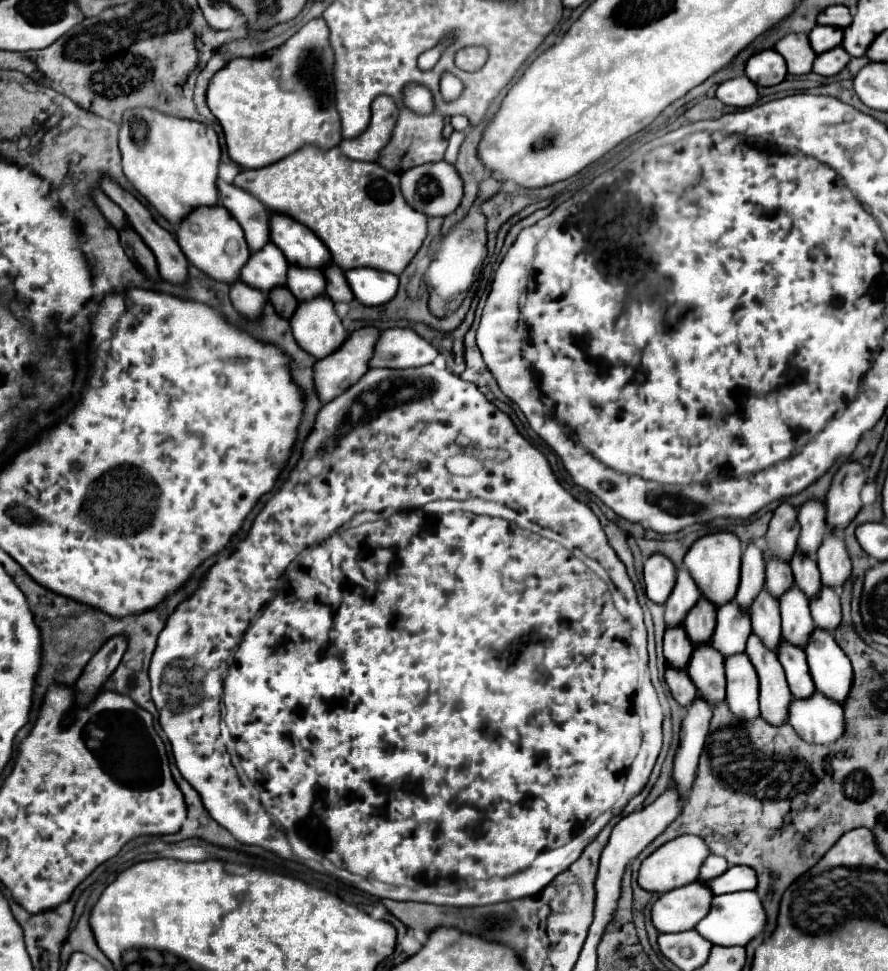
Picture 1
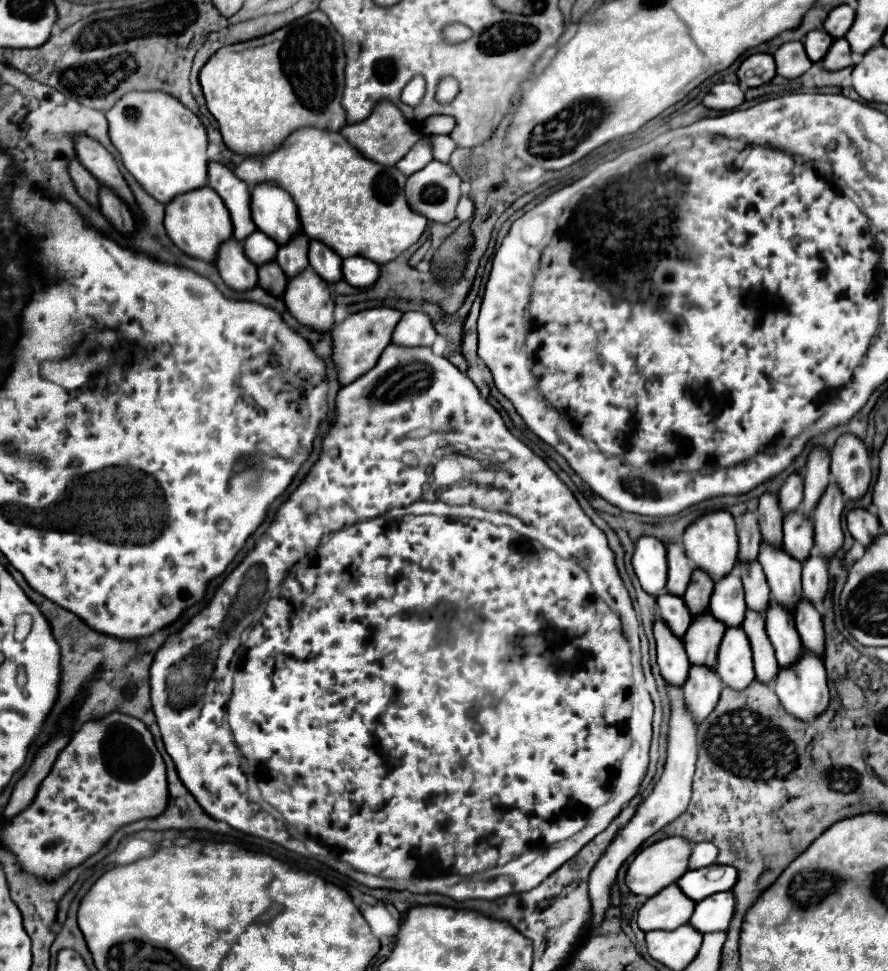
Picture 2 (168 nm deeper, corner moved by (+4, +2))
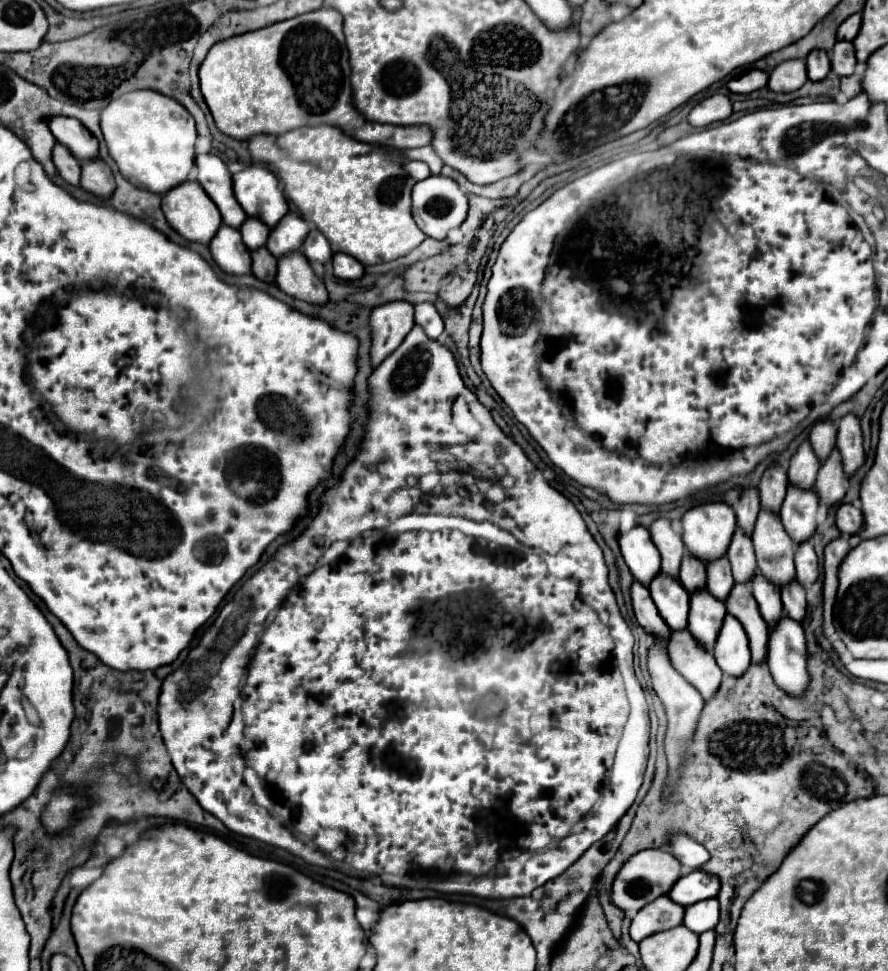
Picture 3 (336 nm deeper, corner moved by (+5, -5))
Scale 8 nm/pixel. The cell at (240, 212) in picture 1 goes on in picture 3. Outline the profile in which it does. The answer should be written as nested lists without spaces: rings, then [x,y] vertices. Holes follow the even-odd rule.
[[[197,155],[195,165],[197,165],[195,179],[219,207],[223,225],[241,229],[241,223],[245,221],[247,215],[241,209],[239,201],[235,199],[233,179],[231,173],[227,171],[227,165],[217,155]]]

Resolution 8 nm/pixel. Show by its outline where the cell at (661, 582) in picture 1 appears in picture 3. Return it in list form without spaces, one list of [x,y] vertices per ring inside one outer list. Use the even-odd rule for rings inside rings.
[[[633,527],[629,533],[619,535],[621,553],[633,577],[649,587],[649,583],[661,573],[661,555],[651,541],[651,535],[643,527]]]

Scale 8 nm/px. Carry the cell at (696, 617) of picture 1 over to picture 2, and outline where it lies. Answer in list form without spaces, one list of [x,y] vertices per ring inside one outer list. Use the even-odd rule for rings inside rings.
[[[694,570],[694,576],[690,578],[690,584],[684,592],[684,602],[694,616],[708,610],[712,590],[714,590],[714,580],[704,570]]]

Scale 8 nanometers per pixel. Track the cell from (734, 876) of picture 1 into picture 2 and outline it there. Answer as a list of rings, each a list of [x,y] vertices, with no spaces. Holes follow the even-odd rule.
[[[710,864],[706,868],[688,870],[676,884],[694,902],[708,898],[716,892],[730,890],[738,880],[738,872],[732,866]]]

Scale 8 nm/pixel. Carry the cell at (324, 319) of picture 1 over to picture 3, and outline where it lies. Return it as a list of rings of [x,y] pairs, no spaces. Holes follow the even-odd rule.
[[[299,251],[297,255],[289,255],[289,259],[279,259],[277,285],[293,299],[301,299],[311,305],[329,303],[329,295],[323,281],[313,273],[311,263]]]

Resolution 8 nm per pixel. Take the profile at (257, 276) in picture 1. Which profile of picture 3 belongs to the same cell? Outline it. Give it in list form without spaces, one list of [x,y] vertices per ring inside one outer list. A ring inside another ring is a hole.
[[[247,219],[241,225],[241,237],[243,237],[243,243],[249,247],[249,251],[257,251],[257,249],[265,247],[267,239],[269,239],[269,233],[271,233],[269,227],[265,227],[257,219]]]

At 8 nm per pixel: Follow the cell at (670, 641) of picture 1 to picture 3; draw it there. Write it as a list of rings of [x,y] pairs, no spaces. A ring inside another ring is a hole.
[[[657,575],[649,585],[651,597],[659,609],[659,615],[671,627],[671,631],[687,629],[689,617],[689,593],[681,587],[681,583],[673,583],[673,579],[665,579],[665,575]]]

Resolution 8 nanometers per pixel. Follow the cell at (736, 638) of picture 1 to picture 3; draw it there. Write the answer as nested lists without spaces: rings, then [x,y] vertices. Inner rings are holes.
[[[721,557],[719,561],[715,561],[713,565],[709,563],[707,565],[707,571],[709,571],[709,583],[707,583],[707,591],[719,599],[719,601],[727,601],[735,581],[731,577],[731,567],[729,567],[729,561],[727,557]]]

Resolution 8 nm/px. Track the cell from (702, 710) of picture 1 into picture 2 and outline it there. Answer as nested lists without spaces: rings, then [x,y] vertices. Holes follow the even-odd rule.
[[[690,666],[688,680],[684,682],[684,698],[686,704],[700,724],[716,706],[720,692],[722,692],[722,680],[716,676],[714,668],[706,666]]]

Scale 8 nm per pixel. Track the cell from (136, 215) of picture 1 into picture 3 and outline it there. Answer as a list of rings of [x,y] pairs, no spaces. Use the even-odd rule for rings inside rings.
[[[53,117],[49,123],[55,139],[65,145],[77,159],[89,161],[99,157],[99,143],[91,131],[71,117]]]

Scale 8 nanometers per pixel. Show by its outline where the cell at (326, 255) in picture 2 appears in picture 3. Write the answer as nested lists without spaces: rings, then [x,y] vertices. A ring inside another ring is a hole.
[[[311,229],[311,233],[307,235],[303,253],[305,253],[305,257],[307,257],[311,263],[313,263],[313,261],[319,261],[319,263],[323,263],[323,265],[329,263],[331,257],[333,257],[333,251],[331,251],[329,241],[327,241],[317,229]]]

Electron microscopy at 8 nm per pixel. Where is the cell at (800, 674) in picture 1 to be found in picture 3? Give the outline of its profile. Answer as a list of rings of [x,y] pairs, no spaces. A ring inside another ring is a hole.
[[[757,575],[757,579],[753,581],[753,597],[759,603],[759,611],[761,611],[763,619],[767,621],[769,629],[773,631],[773,627],[783,617],[783,603],[781,603],[779,587],[765,583],[765,579],[761,579],[761,575]]]

